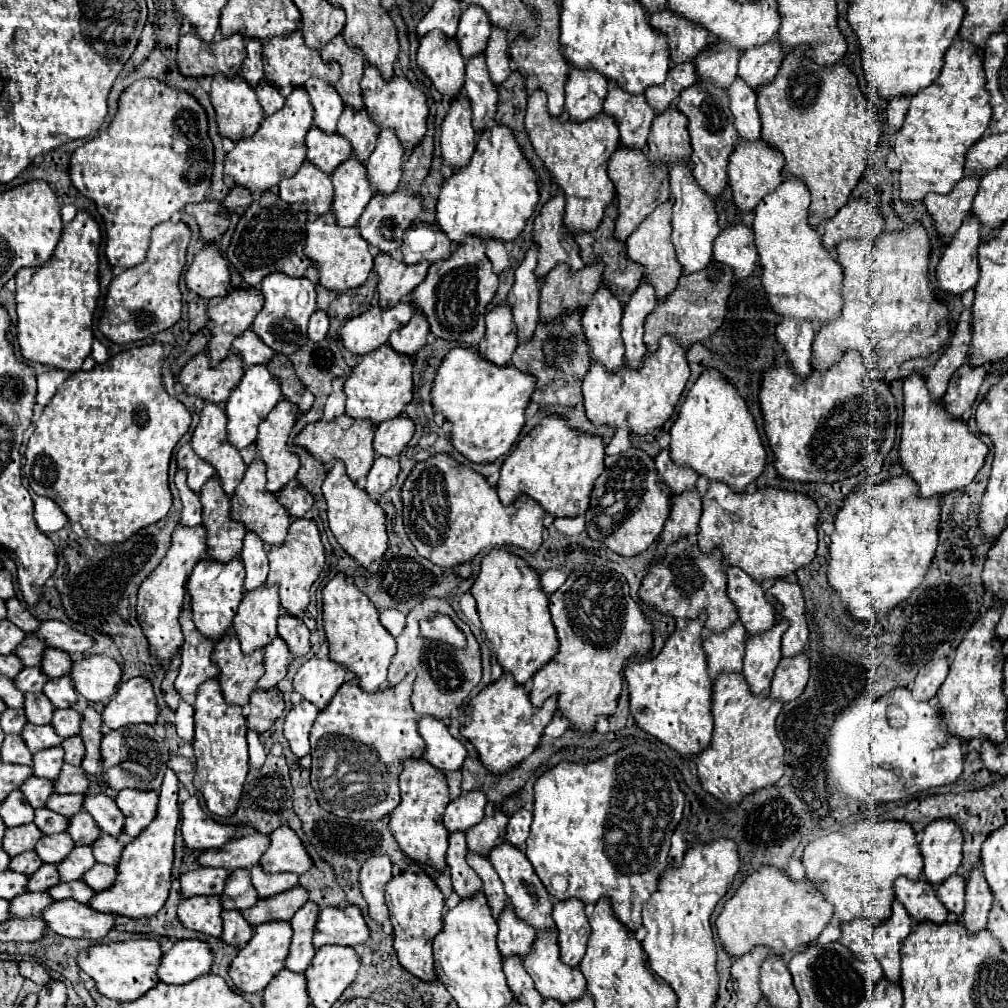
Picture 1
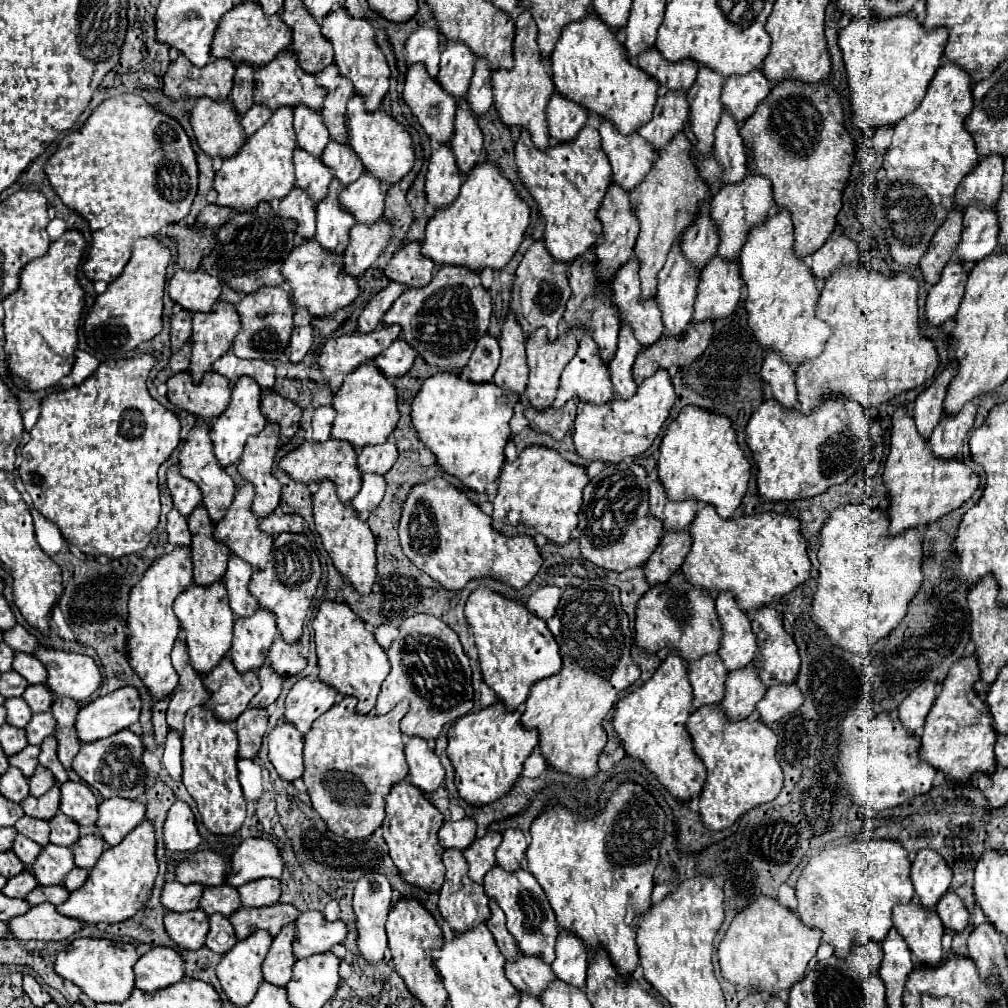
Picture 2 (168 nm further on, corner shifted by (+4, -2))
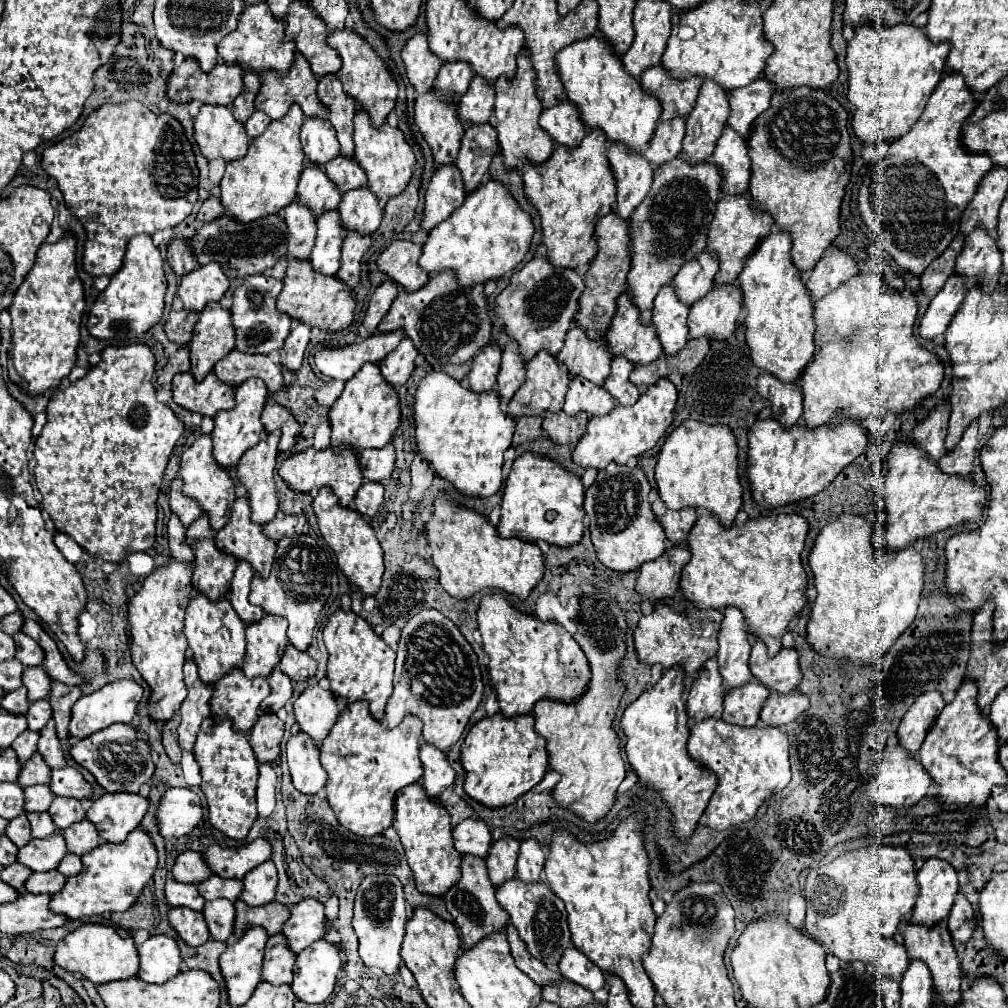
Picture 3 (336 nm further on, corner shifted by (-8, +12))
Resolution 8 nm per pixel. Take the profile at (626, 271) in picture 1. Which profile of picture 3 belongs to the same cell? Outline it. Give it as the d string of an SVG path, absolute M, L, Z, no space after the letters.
M573 326L567 332L563 350L557 354L557 362L563 364L573 378L581 376L601 386L609 376L611 358L605 354L605 340L591 342L579 326Z

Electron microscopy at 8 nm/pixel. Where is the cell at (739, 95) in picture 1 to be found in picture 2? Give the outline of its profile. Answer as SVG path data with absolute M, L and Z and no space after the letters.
M723 108L721 120L715 128L713 152L717 160L725 166L721 182L739 182L747 174L747 146L739 134L739 122Z

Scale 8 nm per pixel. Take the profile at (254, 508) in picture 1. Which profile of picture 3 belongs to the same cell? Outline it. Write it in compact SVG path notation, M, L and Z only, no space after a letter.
M247 498L235 500L227 526L215 534L215 546L235 560L249 562L253 566L253 572L261 578L271 572L275 542L261 532L261 526L249 522Z

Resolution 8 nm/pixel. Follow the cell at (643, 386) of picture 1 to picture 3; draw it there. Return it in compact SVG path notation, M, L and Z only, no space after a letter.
M663 378L655 386L647 388L647 392L643 392L633 406L617 406L605 418L591 418L587 424L587 434L573 450L573 462L581 468L605 470L609 462L621 466L629 458L651 450L671 426L675 402L677 402L677 390L667 378Z

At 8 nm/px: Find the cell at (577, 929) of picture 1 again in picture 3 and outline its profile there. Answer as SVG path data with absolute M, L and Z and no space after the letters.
M571 948L569 952L563 954L563 958L559 962L559 972L569 982L575 982L591 992L603 988L603 984L605 984L603 972L599 972L597 966L593 966L593 962L589 962L585 958L585 954L581 954L577 948Z

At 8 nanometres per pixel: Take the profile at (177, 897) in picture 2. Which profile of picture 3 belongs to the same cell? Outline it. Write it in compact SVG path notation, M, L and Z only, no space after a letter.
M167 878L165 882L165 900L171 908L191 908L191 910L203 910L205 900L197 894L195 884L183 884L173 882L173 878Z

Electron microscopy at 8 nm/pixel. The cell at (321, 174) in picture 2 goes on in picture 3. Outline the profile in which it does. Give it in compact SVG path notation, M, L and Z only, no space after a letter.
M305 164L297 186L297 204L307 206L315 216L321 216L327 210L337 208L337 202L341 202L341 194L337 194L337 188L325 178L323 170Z

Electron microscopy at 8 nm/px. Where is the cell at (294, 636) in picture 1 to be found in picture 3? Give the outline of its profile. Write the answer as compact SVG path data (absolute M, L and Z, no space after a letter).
M287 646L285 654L279 662L279 670L283 674L287 674L293 682L301 682L301 680L315 676L317 662L307 652L297 652L297 650L293 650L293 646Z

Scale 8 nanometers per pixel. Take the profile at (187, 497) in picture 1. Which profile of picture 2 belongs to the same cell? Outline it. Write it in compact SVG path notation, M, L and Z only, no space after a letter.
M173 508L169 514L167 514L167 526L165 526L167 534L169 534L169 544L171 546L177 546L177 544L191 544L191 532L189 532L189 524L187 524L187 518L177 510Z

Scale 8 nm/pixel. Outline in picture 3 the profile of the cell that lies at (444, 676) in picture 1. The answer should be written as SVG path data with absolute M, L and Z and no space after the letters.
M421 610L403 632L395 660L395 690L387 702L387 726L395 728L407 714L423 722L423 740L447 752L463 734L483 696L477 656L459 628L439 610Z

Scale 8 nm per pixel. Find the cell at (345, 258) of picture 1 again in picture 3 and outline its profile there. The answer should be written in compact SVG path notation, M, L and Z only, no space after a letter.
M291 258L283 278L283 290L277 296L277 310L321 332L339 332L351 324L355 300L353 292L345 284L337 282L335 276L317 274L313 268L309 268L309 262L293 262Z

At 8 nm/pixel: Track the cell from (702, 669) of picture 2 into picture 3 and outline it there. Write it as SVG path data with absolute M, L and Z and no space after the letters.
M717 658L705 662L699 678L691 684L687 694L687 716L689 722L701 722L707 718L721 718L723 712L723 686L717 670Z

